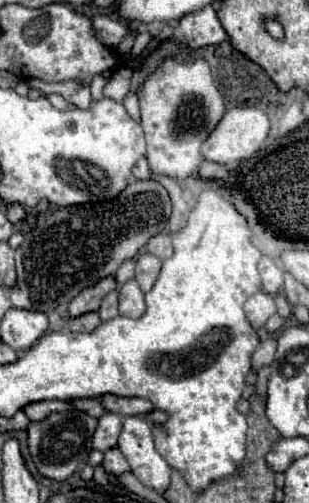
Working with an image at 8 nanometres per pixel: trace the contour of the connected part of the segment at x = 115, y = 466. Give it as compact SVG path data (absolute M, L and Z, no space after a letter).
M122 453L120 455L104 455L102 467L106 469L106 473L112 473L112 475L120 475L124 471L130 471L128 461L126 461L126 457Z

